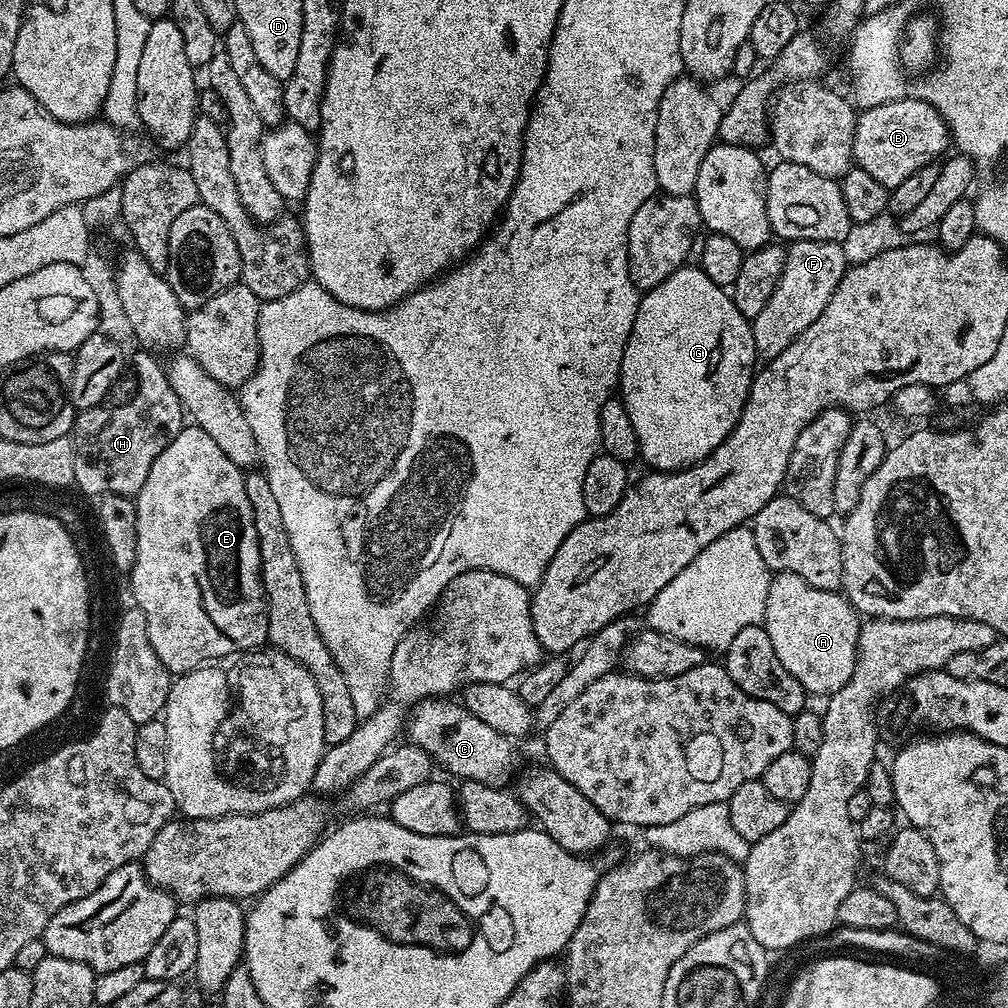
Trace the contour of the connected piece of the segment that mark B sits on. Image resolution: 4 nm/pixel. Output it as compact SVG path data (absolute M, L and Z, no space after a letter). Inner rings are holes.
M895 100L882 106L865 108L857 115L855 167L866 170L874 182L886 189L891 190L910 178L914 170L937 163L949 151L947 148L950 148L948 124L942 114L938 114L936 107L925 100Z

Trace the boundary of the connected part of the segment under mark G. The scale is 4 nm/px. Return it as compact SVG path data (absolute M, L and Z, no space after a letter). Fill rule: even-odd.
M699 266L680 268L666 282L643 293L622 354L618 385L626 414L630 414L638 434L639 459L657 472L681 472L702 462L734 430L757 371L751 323L738 310L731 295L710 282Z

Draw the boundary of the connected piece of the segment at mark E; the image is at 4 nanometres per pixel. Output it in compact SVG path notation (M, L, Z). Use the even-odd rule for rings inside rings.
M185 426L180 431L178 438L174 438L174 442L170 442L170 446L166 446L166 450L162 450L162 454L158 454L158 458L154 458L154 466L150 466L150 474L146 474L146 483L142 485L142 490L135 496L137 508L137 557L134 559L132 568L130 596L133 596L135 607L142 610L142 614L146 614L146 634L150 634L150 646L154 646L154 654L158 654L158 658L162 658L162 666L166 666L166 670L173 674L189 672L195 668L201 668L204 664L211 664L225 660L230 654L235 652L250 652L259 649L268 638L268 602L264 599L264 583L260 581L260 551L258 550L258 534L254 530L254 510L250 510L250 498L246 498L246 486L244 485L245 473L237 464L230 462L230 458L226 458L226 454L222 454L222 449L214 443L214 438L210 438L210 434L206 434L206 430L195 426Z

